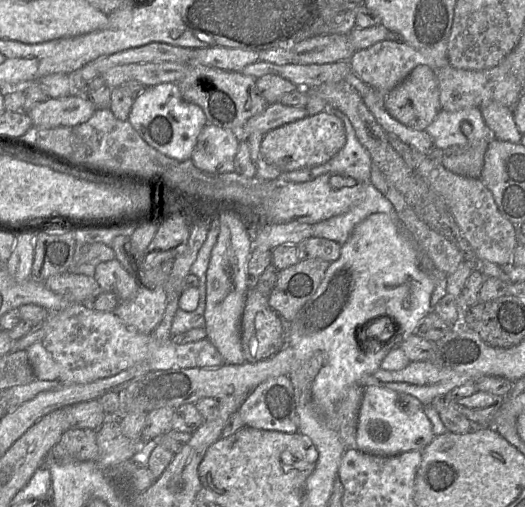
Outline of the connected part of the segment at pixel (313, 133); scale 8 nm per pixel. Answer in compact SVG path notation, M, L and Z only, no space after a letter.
M322 111L264 134L261 153L267 162L279 168L281 172L288 172L326 163L344 147L345 143L346 133L342 120L332 113Z

